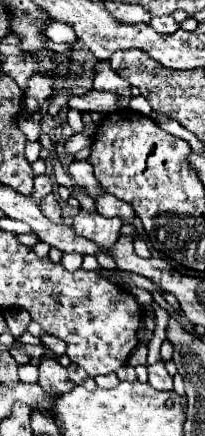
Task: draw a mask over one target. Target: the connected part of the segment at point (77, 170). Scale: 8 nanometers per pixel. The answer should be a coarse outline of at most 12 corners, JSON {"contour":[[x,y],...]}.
{"contour":[[71,162],[75,184],[85,188],[91,198],[99,198],[105,190],[93,176],[89,162]]}

